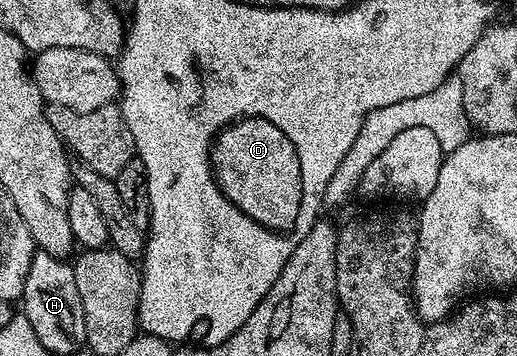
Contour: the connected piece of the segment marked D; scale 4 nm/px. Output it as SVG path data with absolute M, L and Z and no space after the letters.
M253 115L227 124L215 136L211 145L211 174L223 195L262 227L280 233L290 232L294 228L301 209L305 169L297 157L297 149L293 149L293 141L289 141L289 137L285 137L285 133L281 133L281 129L273 125L273 121L265 121Z

